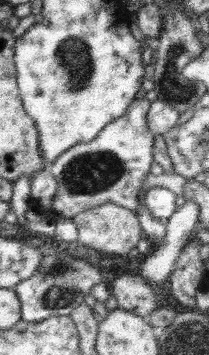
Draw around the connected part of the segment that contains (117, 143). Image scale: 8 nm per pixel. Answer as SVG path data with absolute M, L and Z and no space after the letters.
M146 98L134 99L124 116L105 125L92 141L83 141L68 148L50 163L49 170L57 179L56 193L51 201L51 208L58 213L56 219L70 220L81 210L106 202L135 211L139 206L140 187L154 161L152 150L155 134L147 126L146 120L150 107L151 103Z

